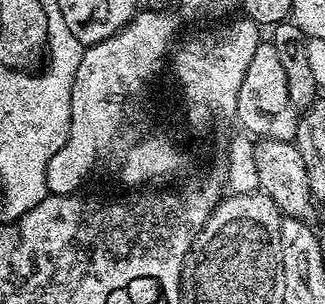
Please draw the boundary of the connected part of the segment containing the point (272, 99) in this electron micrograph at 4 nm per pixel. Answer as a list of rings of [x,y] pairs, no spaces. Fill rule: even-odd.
[[[261,43],[258,51],[254,51],[254,59],[246,67],[246,79],[242,79],[242,91],[238,91],[235,120],[260,139],[292,141],[295,138],[300,117],[291,99],[282,55],[278,55],[275,44]]]

